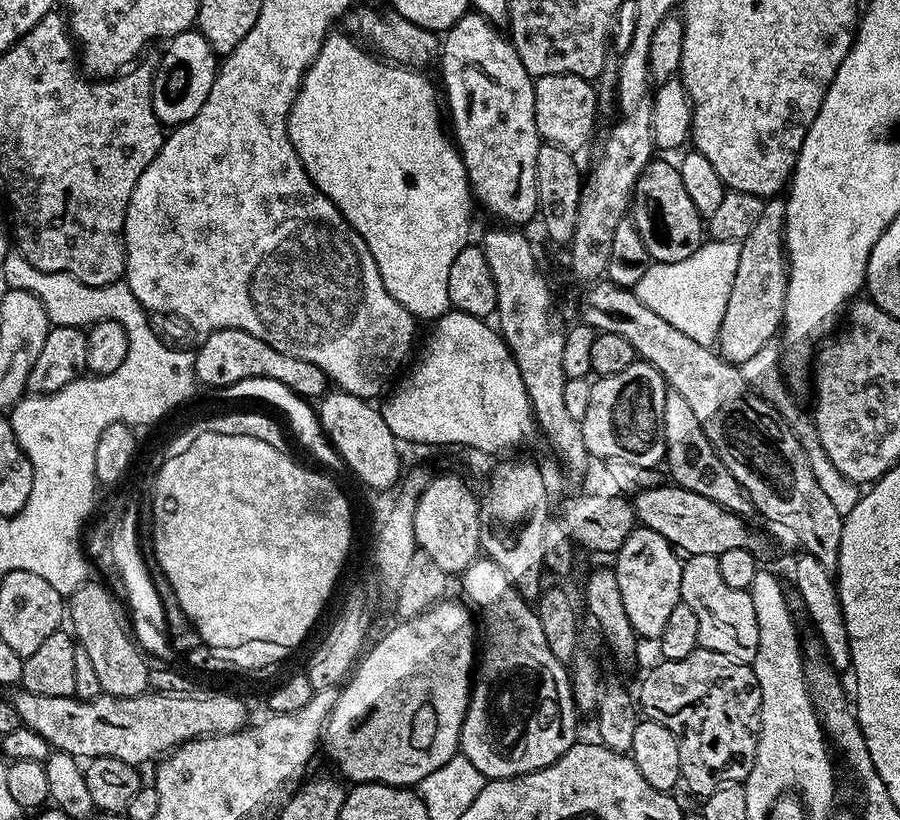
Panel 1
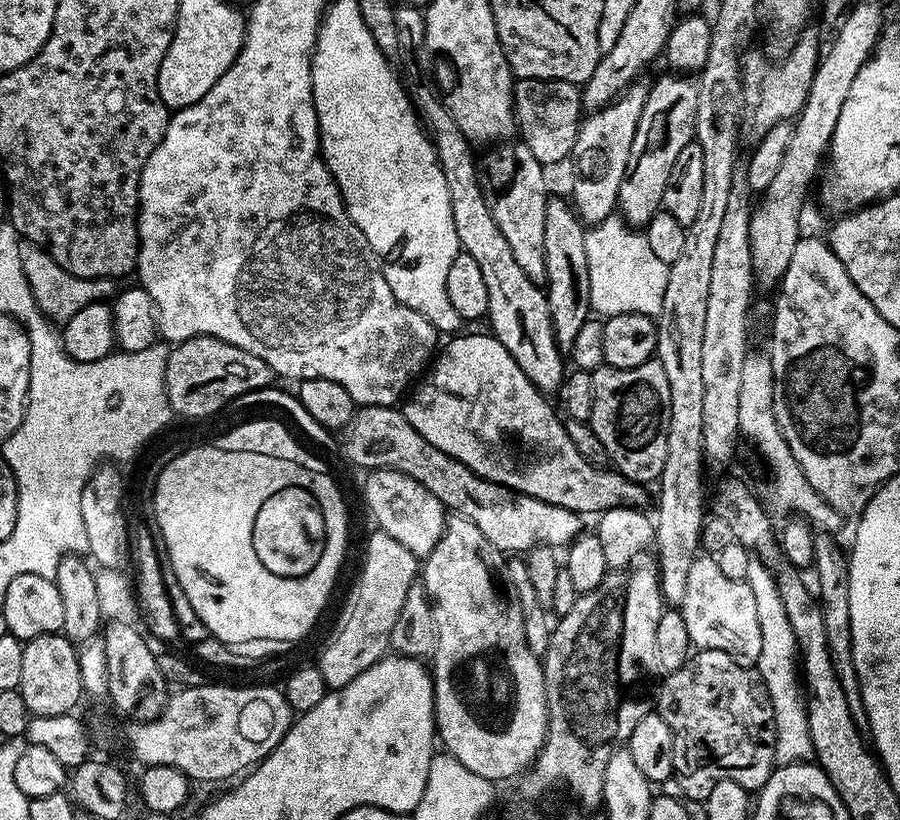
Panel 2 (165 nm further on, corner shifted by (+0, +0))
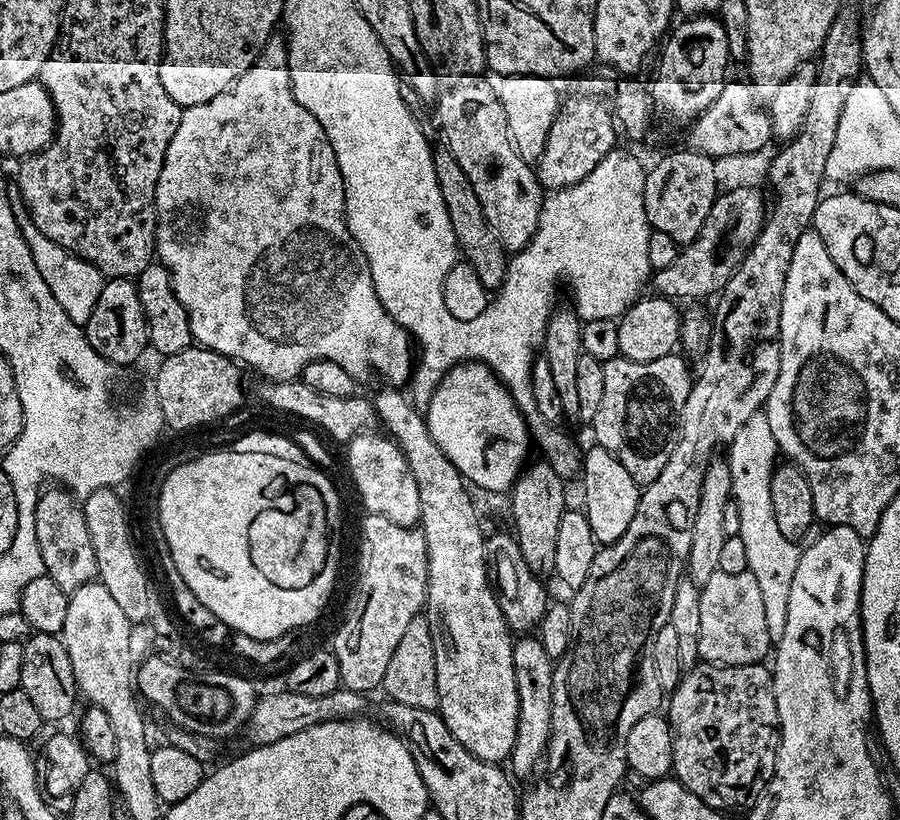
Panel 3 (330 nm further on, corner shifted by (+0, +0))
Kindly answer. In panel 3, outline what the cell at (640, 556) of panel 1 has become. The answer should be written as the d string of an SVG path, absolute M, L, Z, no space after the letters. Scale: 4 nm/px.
M592 446L592 449L583 453L584 471L584 504L582 510L590 522L590 530L594 530L594 538L597 545L612 544L622 534L626 534L626 526L634 518L634 510L638 510L638 502L642 491L641 485L630 478L630 470L610 454L610 450L599 446Z

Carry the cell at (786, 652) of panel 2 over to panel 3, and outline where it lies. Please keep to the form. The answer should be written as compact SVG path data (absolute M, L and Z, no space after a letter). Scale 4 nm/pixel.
M764 410L755 412L726 446L726 459L730 466L730 486L734 501L734 524L736 520L737 526L740 527L737 528L738 535L746 545L748 572L754 574L762 590L762 602L766 609L766 630L774 638L779 638L782 630L786 630L786 610L790 610L790 585L794 582L795 572L798 571L802 548L797 541L782 538L782 530L778 530L778 522L774 522L774 506L770 502L770 482L772 472L778 467L776 456L778 457L778 449L774 442L774 434L770 431L767 411Z

